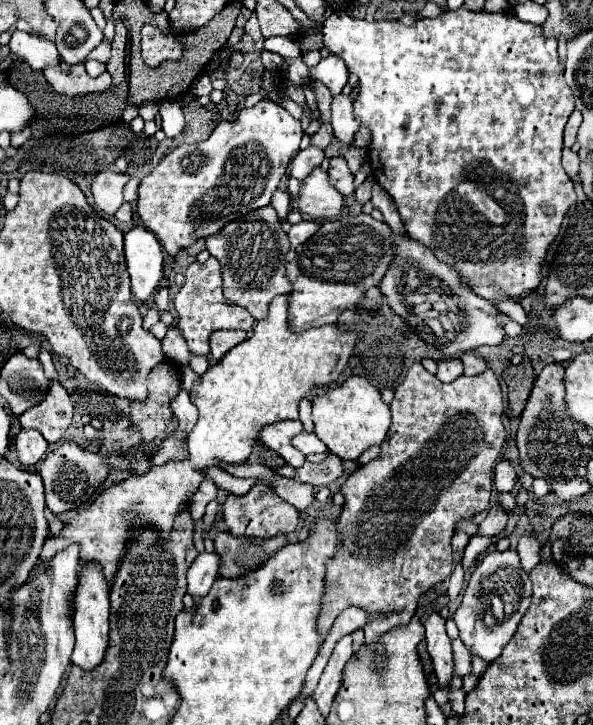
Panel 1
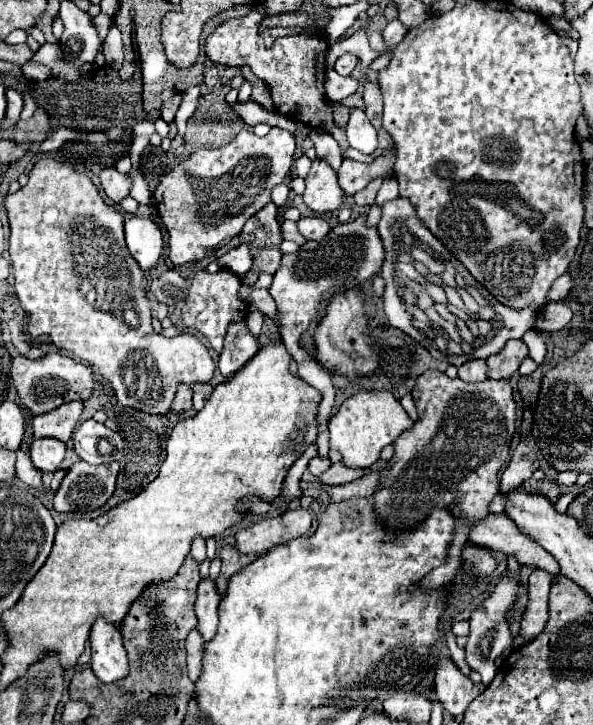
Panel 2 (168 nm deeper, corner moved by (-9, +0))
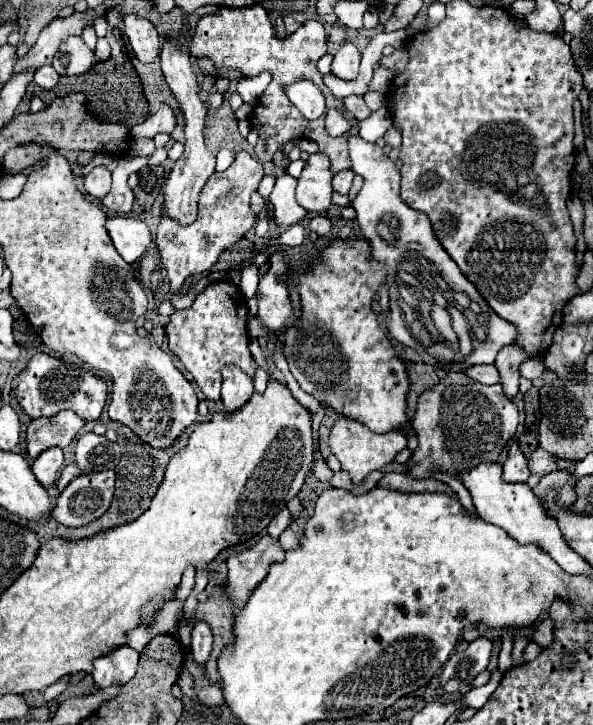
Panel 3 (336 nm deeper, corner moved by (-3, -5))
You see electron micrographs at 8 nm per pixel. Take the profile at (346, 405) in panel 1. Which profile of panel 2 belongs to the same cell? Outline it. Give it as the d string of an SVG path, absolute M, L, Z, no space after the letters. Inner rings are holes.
M359 392L345 400L337 414L329 420L329 444L339 448L343 464L349 468L369 468L379 460L385 446L393 444L405 430L413 428L413 420L407 416L399 400L391 392Z

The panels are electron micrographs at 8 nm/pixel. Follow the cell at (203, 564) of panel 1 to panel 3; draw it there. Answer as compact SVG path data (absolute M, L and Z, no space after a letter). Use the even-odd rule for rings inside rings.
M199 621L193 631L191 631L191 653L195 657L195 661L199 665L205 665L209 653L211 653L211 645L213 645L213 635L211 635L211 627L207 627L207 623Z

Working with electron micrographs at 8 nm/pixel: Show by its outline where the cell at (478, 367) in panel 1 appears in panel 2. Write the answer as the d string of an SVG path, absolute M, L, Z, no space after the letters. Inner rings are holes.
M523 340L507 342L507 346L505 346L505 350L501 350L501 354L495 354L493 358L487 358L489 378L493 378L493 380L511 378L517 372L517 368L521 366L523 358L527 358L527 354L529 354L529 350L527 350Z

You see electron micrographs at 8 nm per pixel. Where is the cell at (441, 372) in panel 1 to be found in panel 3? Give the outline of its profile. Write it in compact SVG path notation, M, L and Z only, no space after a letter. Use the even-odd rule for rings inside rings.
M471 365L471 367L467 367L465 375L483 383L483 385L499 383L499 373L497 373L495 365Z

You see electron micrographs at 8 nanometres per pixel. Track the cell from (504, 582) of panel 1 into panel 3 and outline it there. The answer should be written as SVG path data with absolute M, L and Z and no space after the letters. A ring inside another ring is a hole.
M479 637L469 643L461 653L455 653L443 667L441 685L445 693L463 691L473 683L473 679L483 673L489 665L493 643L487 637Z

